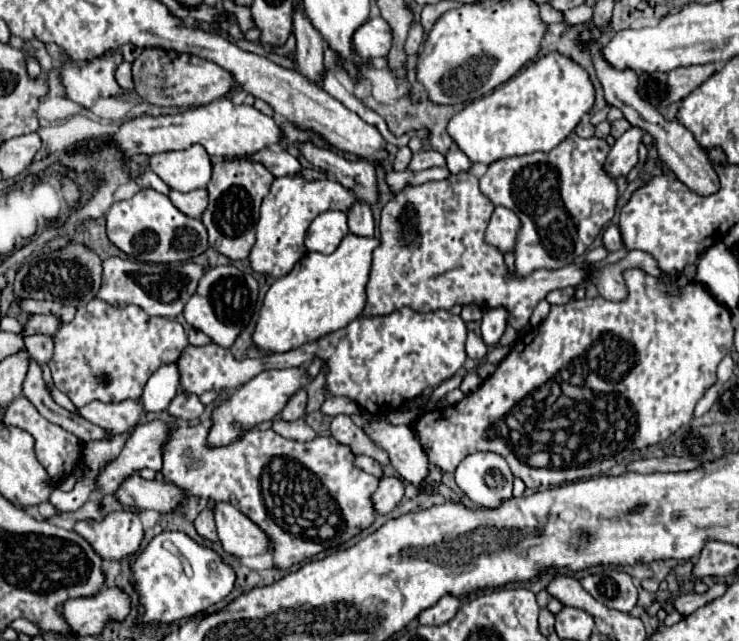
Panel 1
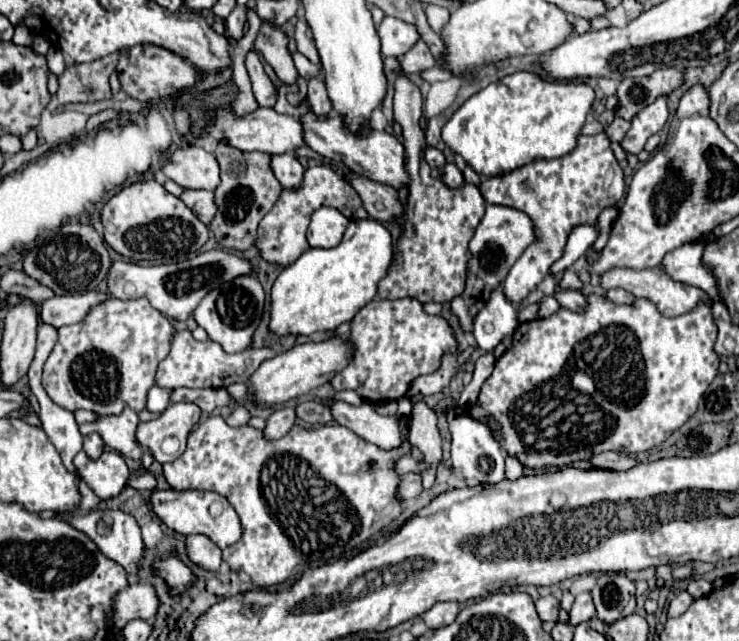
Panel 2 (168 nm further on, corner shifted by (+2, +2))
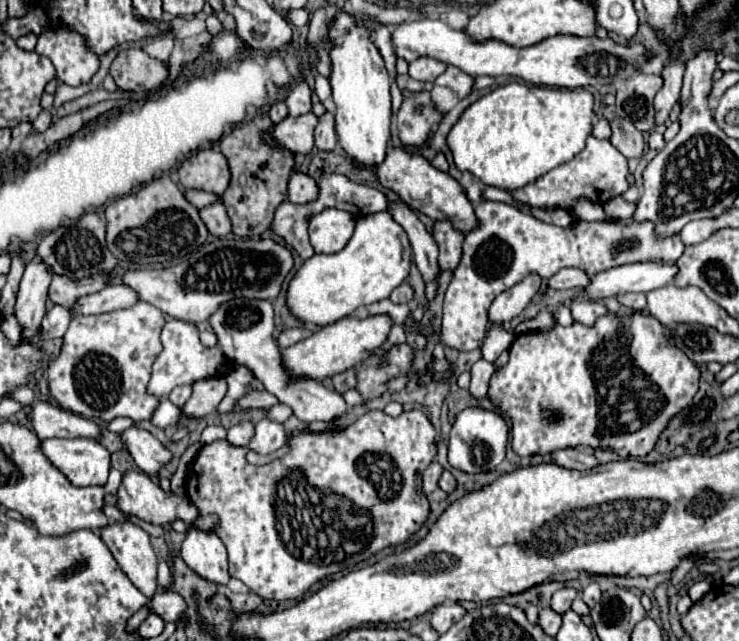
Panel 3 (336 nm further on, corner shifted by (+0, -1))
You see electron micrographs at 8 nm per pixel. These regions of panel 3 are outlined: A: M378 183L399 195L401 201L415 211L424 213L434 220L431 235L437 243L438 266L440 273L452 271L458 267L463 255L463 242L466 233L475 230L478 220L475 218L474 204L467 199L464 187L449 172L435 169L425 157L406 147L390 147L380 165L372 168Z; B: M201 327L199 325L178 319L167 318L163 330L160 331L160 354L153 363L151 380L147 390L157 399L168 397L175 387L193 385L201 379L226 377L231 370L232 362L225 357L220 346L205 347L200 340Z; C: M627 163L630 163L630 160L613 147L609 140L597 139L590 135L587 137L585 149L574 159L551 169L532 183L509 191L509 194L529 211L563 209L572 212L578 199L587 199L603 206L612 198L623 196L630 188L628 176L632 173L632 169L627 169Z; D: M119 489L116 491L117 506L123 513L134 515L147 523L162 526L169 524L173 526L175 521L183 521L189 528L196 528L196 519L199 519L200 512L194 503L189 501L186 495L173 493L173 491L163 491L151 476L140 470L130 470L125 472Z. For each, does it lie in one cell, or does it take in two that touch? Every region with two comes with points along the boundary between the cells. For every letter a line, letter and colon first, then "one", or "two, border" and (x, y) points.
A: two, border (434, 220), (447, 219), (456, 228), (465, 233)
B: one
C: one
D: one

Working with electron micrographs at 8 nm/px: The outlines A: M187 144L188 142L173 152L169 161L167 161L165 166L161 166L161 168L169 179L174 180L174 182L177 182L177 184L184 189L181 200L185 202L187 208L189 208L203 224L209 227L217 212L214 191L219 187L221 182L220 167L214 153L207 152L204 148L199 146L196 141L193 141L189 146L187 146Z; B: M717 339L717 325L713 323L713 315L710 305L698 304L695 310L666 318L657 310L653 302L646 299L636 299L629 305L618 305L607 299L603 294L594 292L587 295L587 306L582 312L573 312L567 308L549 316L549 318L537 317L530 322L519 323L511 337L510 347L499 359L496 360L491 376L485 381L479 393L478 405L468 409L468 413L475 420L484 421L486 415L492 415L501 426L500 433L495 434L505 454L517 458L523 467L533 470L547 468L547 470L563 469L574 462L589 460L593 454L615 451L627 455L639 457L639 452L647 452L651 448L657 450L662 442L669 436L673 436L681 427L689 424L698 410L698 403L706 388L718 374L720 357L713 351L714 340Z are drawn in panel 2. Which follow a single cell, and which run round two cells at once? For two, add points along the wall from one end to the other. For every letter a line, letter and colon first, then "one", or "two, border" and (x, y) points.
A: two, border (184, 189), (192, 188), (213, 191)
B: one

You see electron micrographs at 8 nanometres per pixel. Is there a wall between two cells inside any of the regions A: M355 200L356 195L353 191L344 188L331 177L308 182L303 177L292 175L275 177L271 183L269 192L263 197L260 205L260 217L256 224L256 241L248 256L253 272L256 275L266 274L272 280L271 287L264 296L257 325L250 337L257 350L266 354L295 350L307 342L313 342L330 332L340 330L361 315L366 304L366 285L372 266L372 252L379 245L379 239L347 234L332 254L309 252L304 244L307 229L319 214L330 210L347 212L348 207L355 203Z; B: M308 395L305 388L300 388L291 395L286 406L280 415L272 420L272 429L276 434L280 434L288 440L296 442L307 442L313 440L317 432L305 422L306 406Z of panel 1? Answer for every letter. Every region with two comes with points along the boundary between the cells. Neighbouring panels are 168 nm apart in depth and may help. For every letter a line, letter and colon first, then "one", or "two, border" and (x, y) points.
A: two, border (307, 250), (287, 273), (272, 280)
B: two, border (279, 415), (287, 421), (304, 416)

